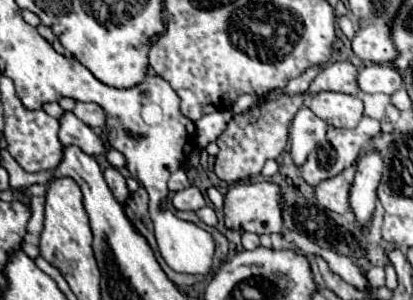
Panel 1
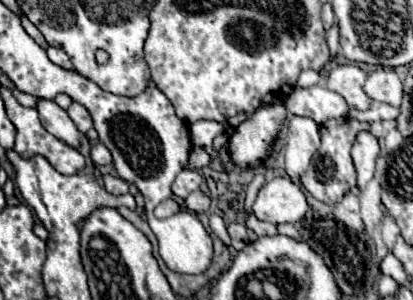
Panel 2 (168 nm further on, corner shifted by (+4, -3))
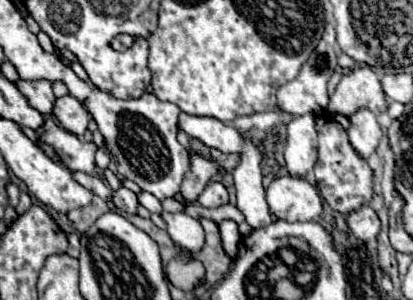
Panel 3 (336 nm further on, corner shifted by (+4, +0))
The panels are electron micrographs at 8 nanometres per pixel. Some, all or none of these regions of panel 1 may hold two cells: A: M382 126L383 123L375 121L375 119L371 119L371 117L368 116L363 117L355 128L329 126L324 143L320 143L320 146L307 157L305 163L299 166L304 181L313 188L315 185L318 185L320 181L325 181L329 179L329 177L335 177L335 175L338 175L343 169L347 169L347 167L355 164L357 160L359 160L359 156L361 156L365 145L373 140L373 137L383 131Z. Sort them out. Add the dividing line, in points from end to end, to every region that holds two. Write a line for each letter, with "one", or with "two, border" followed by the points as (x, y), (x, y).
A: one

